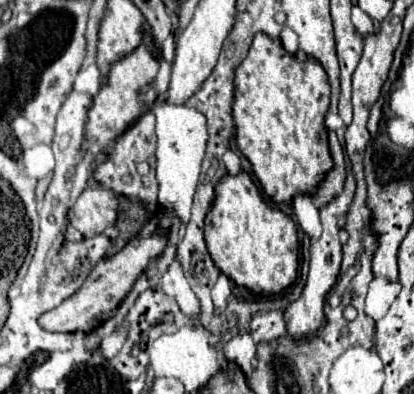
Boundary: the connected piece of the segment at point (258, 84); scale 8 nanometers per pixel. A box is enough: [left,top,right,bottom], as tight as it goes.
[232,32,332,202]

